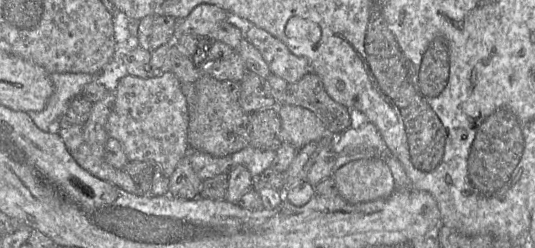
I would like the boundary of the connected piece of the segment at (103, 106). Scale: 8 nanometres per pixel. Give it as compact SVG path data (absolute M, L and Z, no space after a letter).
M109 92L102 100L93 104L90 116L83 126L83 141L71 155L93 176L110 182L128 193L140 195L133 177L123 169L109 165L105 160L105 146L109 138L106 124L115 102L115 94Z

